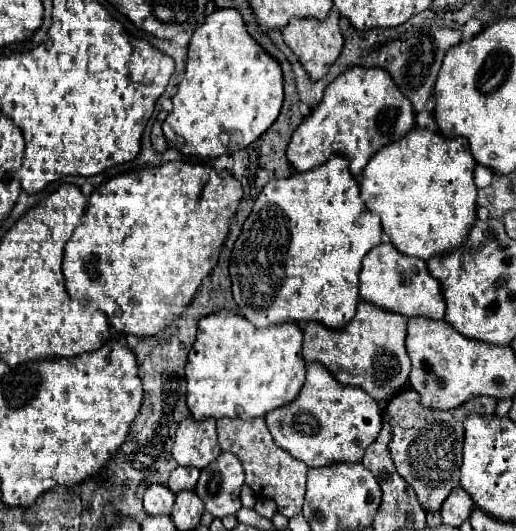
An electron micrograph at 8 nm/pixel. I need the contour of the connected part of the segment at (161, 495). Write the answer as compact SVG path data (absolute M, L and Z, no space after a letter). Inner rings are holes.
M148 485L144 491L144 511L148 515L170 515L174 493L166 485Z

